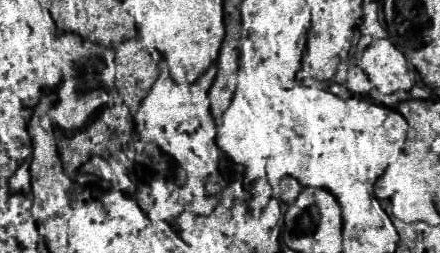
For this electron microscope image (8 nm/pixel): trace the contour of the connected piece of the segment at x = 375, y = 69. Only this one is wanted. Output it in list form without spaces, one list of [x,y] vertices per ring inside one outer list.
[[[376,38],[366,50],[366,58],[372,86],[380,94],[394,94],[400,88],[402,74],[406,72],[404,52],[388,38]]]

